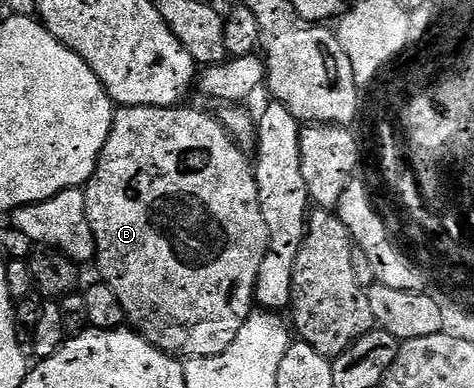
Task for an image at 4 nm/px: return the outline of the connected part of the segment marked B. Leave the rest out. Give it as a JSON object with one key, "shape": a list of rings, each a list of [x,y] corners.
{"shape":[[[182,105],[118,107],[93,176],[83,190],[89,228],[95,237],[93,262],[94,265],[99,265],[98,277],[106,286],[113,288],[117,300],[121,300],[121,308],[125,308],[130,329],[136,334],[142,334],[157,349],[164,350],[171,357],[180,360],[217,356],[225,352],[225,348],[229,348],[233,340],[237,340],[237,332],[241,332],[245,320],[253,313],[253,307],[256,305],[255,285],[269,244],[269,228],[265,228],[265,216],[261,216],[261,200],[257,196],[255,170],[248,155],[246,158],[243,155],[246,153],[239,143],[223,129],[222,121],[215,119],[214,122],[209,115],[202,114],[199,110],[183,109]]]}

